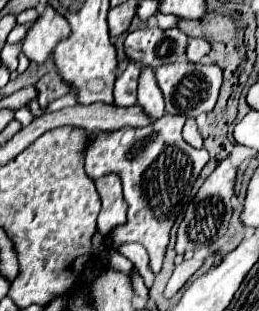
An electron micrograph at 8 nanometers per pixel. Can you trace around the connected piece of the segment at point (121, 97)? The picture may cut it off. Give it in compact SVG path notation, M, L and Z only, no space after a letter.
M131 62L127 70L117 78L115 82L115 104L117 106L133 106L137 104L137 78L139 78L141 66Z

